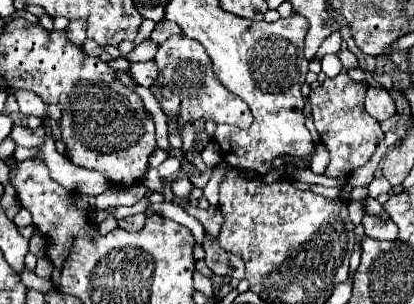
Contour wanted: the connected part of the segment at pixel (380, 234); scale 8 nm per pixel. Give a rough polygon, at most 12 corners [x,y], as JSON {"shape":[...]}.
{"shape":[[362,218],[364,234],[376,240],[396,240],[398,226],[388,218]]}

